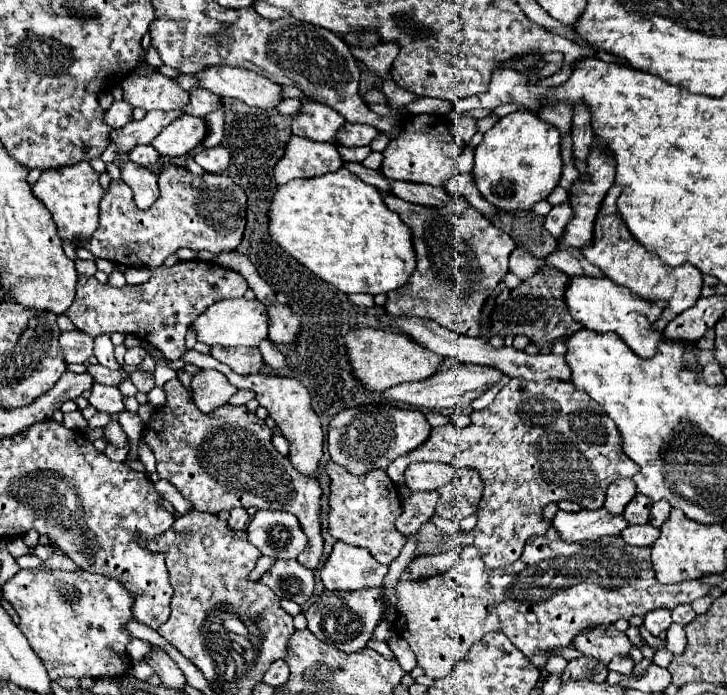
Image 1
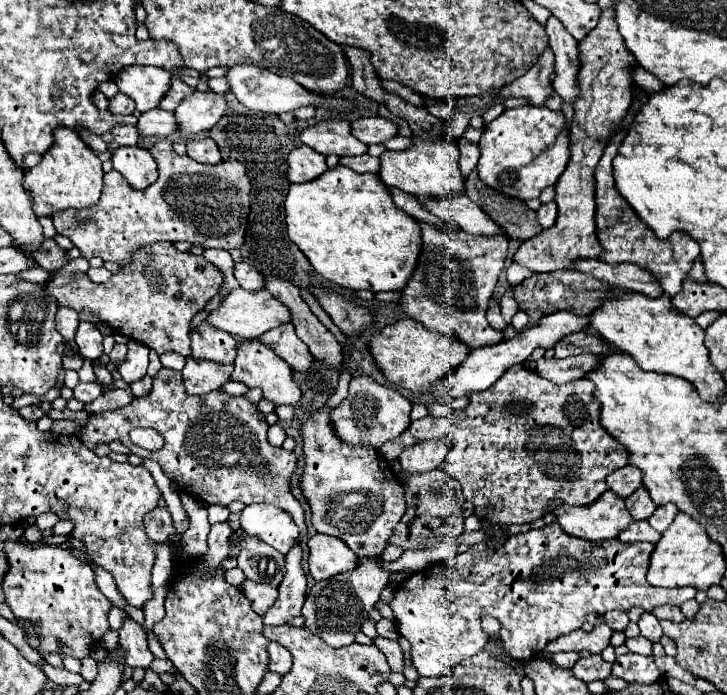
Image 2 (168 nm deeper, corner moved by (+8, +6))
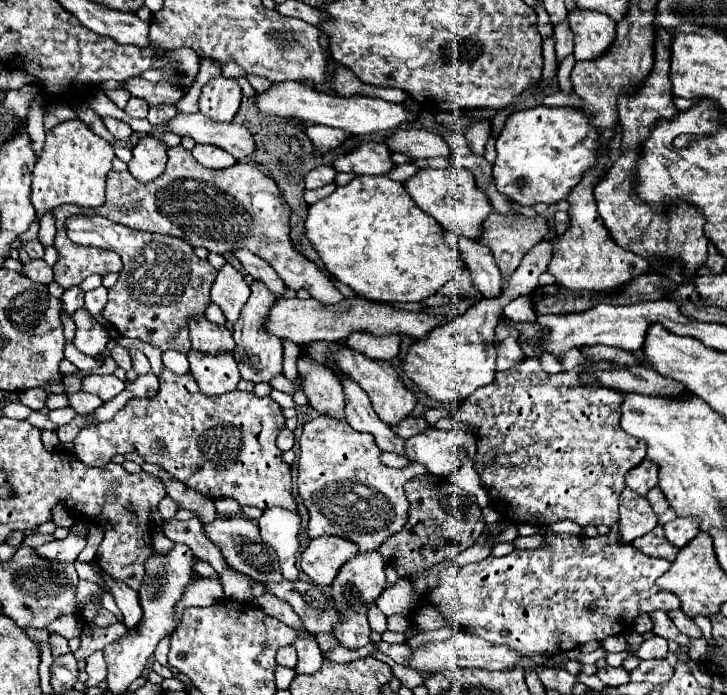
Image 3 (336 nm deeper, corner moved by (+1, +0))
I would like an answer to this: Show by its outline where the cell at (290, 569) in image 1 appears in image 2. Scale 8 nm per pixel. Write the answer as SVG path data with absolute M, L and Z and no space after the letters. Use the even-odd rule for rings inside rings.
M242 531L236 533L242 535L242 551L238 553L236 561L244 575L252 581L278 587L286 573L284 555L256 537L248 537Z

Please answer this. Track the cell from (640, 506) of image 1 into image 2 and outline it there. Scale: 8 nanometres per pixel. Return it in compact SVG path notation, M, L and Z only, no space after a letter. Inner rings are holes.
M638 487L630 497L624 499L624 503L626 503L628 513L634 519L648 519L656 509L656 503L648 497L648 491L644 487Z

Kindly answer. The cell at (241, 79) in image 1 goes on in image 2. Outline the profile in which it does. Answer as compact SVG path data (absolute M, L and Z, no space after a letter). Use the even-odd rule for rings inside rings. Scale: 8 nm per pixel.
M234 65L228 69L226 73L230 91L234 91L236 99L246 105L252 111L264 111L264 113L284 113L284 111L294 111L302 105L322 105L322 107L332 107L334 111L348 111L350 103L342 101L342 99L334 99L334 97L322 97L316 93L306 91L302 85L298 85L296 81L288 79L288 77L280 77L268 69L262 69L258 65Z

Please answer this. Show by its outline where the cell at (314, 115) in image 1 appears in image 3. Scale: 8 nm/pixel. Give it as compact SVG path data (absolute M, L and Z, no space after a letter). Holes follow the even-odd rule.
M363 143L335 161L337 171L355 175L387 175L395 163L391 161L391 149L383 143Z

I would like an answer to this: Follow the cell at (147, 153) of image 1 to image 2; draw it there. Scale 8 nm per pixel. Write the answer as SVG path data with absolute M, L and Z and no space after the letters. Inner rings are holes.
M116 125L112 129L112 137L118 145L138 145L138 131L134 125Z

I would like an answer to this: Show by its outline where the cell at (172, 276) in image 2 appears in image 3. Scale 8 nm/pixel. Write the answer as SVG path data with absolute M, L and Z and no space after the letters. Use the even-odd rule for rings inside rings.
M71 217L67 219L67 235L73 243L81 243L81 245L99 245L105 249L115 251L121 261L123 261L123 269L119 271L119 279L117 283L109 289L109 301L103 309L103 317L123 335L123 337L133 337L133 339L141 339L145 343L151 343L155 347L159 347L161 351L181 351L187 353L191 349L189 343L189 335L187 335L187 319L199 311L205 313L207 305L209 305L209 291L211 285L217 277L217 271L209 265L209 261L203 261L195 255L193 247L177 237L171 235L161 235L161 233L143 233L143 231L135 231L129 229L125 225L119 223L111 223L109 219L101 219L101 217Z

